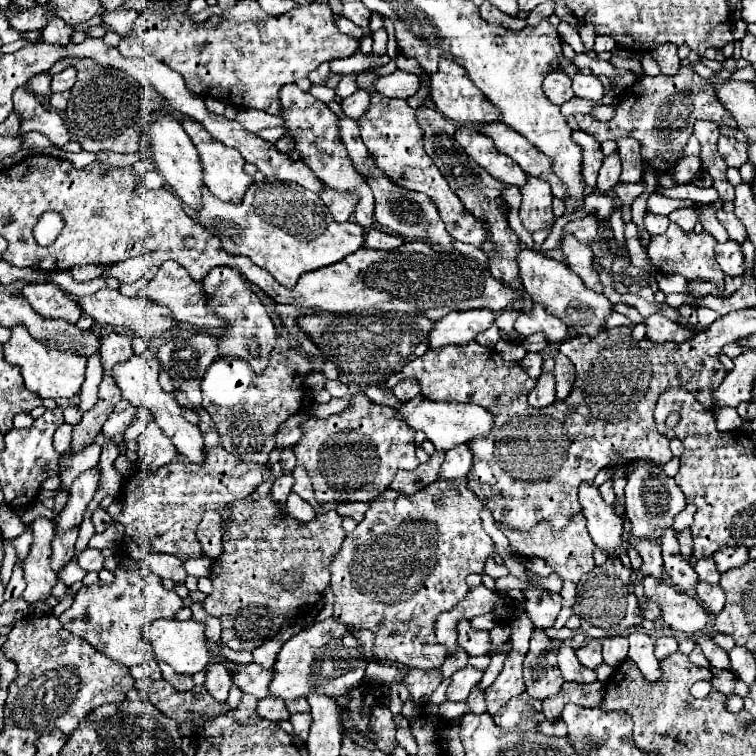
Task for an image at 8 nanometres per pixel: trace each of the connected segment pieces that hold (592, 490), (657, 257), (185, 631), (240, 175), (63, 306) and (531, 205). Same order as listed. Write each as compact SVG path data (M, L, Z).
M582 483L578 489L582 511L588 519L588 533L598 547L606 547L610 555L614 553L614 547L622 545L620 533L622 533L622 519L616 515L612 505L606 505L600 497L598 487Z
M670 223L668 231L664 235L654 235L648 245L648 255L652 263L660 269L660 273L678 273L686 279L702 279L702 281L716 281L716 285L724 283L724 273L720 265L716 263L714 257L714 247L716 239L708 235L706 231L702 233L684 233L676 223Z
M158 619L154 621L148 631L146 637L150 639L150 643L154 645L156 651L156 659L168 663L174 671L178 673L188 673L194 675L198 671L204 671L204 667L210 663L210 655L208 655L208 647L206 647L206 637L204 637L206 625L194 619L188 621L176 621L176 619Z
M200 143L196 149L202 157L210 193L222 201L240 201L246 189L254 183L254 177L244 171L244 157L224 143Z
M28 283L22 289L22 295L36 313L48 319L66 319L76 323L82 315L80 305L54 283Z
M528 175L526 183L520 187L520 195L522 195L520 219L530 233L540 231L554 221L552 193L546 181Z

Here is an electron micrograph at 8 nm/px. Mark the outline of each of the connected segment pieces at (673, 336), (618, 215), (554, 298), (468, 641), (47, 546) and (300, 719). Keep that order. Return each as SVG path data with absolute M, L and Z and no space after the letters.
M660 313L648 317L644 321L644 325L646 325L646 339L652 341L652 343L666 343L666 341L682 343L682 341L686 341L694 335L694 331L688 329L686 325L672 323L670 319L666 319Z
M616 209L610 215L610 227L614 231L614 237L618 237L618 245L622 245L622 249L626 249L626 239L624 239L624 221L622 221L622 211Z
M524 249L518 255L518 267L520 267L524 289L534 303L544 305L548 313L562 319L568 327L576 329L580 335L592 337L598 331L602 331L602 323L612 313L612 303L604 295L588 289L564 263L548 259L542 253Z
M462 619L458 621L458 647L464 649L468 655L486 655L490 641L488 641L488 631L478 631L470 627L470 621Z
M36 519L32 525L34 543L30 555L24 559L24 579L26 589L22 593L26 603L46 601L52 593L52 587L58 583L56 573L50 569L52 557L52 539L54 539L54 525L48 519Z
M296 713L290 717L290 723L294 725L294 735L298 735L302 741L306 741L310 725L312 725L312 717L308 713Z

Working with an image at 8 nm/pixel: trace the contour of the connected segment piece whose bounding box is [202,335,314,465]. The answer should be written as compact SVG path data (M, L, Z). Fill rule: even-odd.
M278 335L274 349L270 351L270 365L262 373L252 373L248 361L238 357L222 357L216 359L208 371L202 377L202 407L210 413L216 431L220 433L220 443L224 443L224 449L232 455L236 455L240 461L246 463L258 463L266 465L270 461L270 451L276 447L274 435L278 433L278 427L298 413L302 405L308 401L308 391L304 387L304 381L308 373L312 373L314 365L308 359L304 351L300 351L290 339Z

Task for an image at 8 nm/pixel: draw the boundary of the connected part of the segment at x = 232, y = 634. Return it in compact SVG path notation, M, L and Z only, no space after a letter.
M270 495L228 503L228 525L222 525L224 553L212 565L214 591L204 599L208 615L222 621L222 643L234 651L252 651L276 637L284 621L314 607L330 583L330 561L346 537L336 509L302 523L280 509Z

